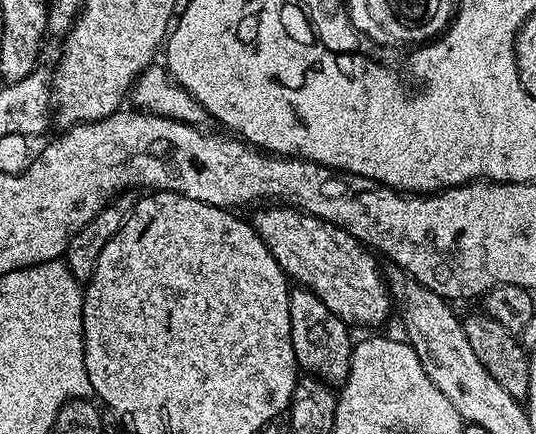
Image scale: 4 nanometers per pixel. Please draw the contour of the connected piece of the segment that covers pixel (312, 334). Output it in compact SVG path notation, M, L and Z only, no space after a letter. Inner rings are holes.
M294 289L288 301L288 326L292 337L294 362L305 374L312 375L323 383L341 385L350 372L350 358L354 352L351 328L316 297L305 289Z

